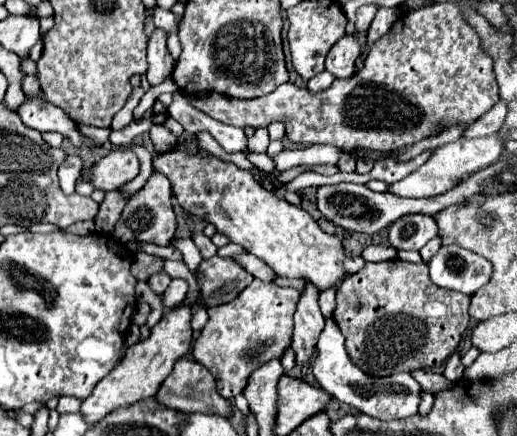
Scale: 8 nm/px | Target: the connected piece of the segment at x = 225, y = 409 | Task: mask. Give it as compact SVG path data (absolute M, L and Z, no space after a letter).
M184 357L178 359L178 363L174 365L174 371L162 383L160 391L156 393L156 399L160 403L164 403L166 407L172 407L172 409L178 409L178 411L184 411L184 413L188 413L188 411L208 413L208 415L216 413L216 415L222 415L226 419L230 419L232 413L234 413L232 403L218 395L216 383L214 383L214 377L210 375L210 371L204 365L200 365L200 363L192 361L192 359L184 359Z

